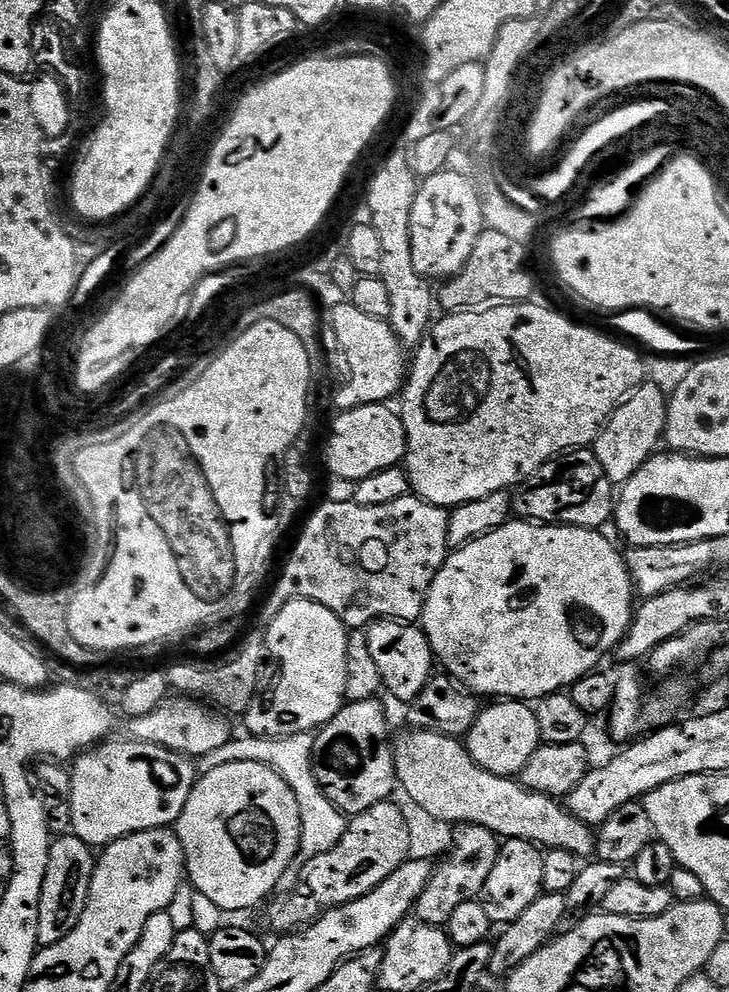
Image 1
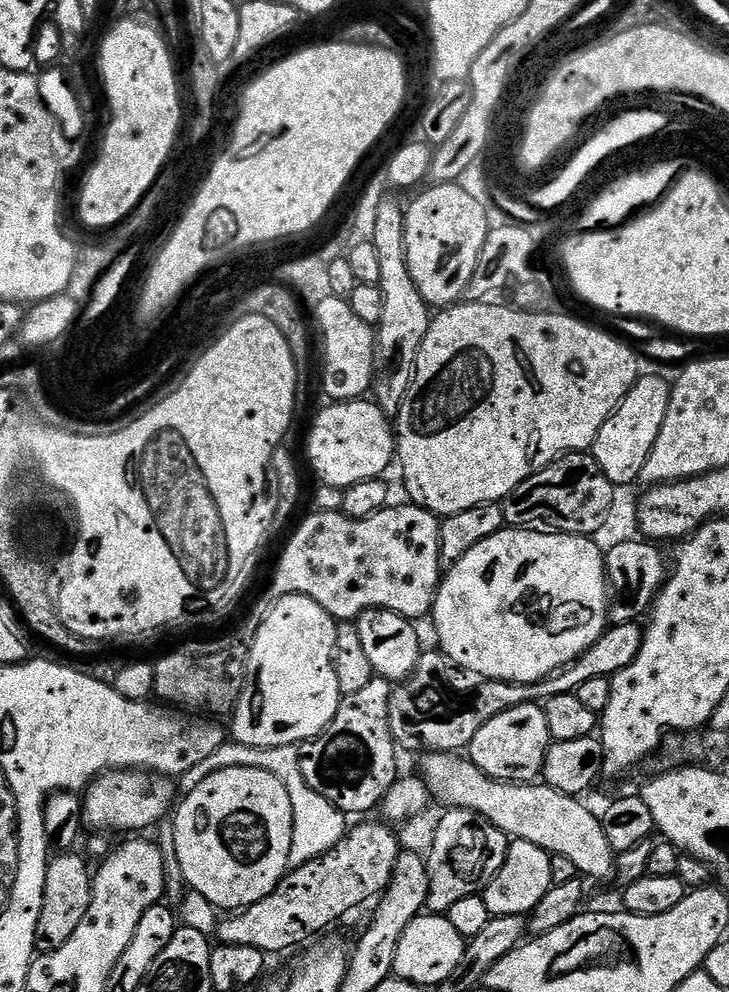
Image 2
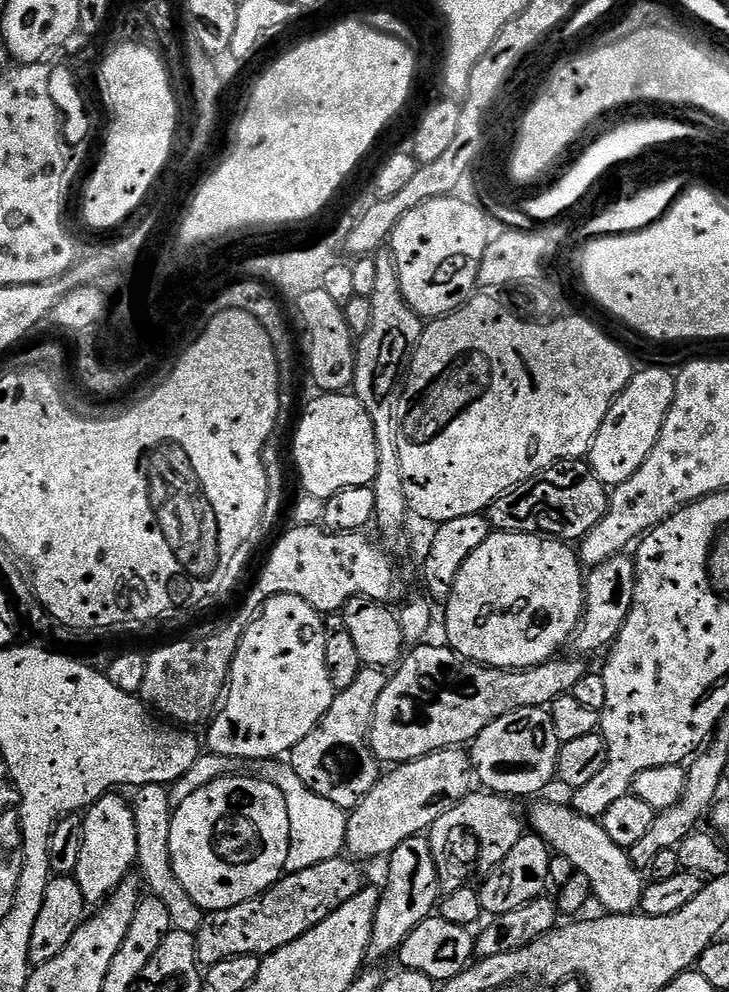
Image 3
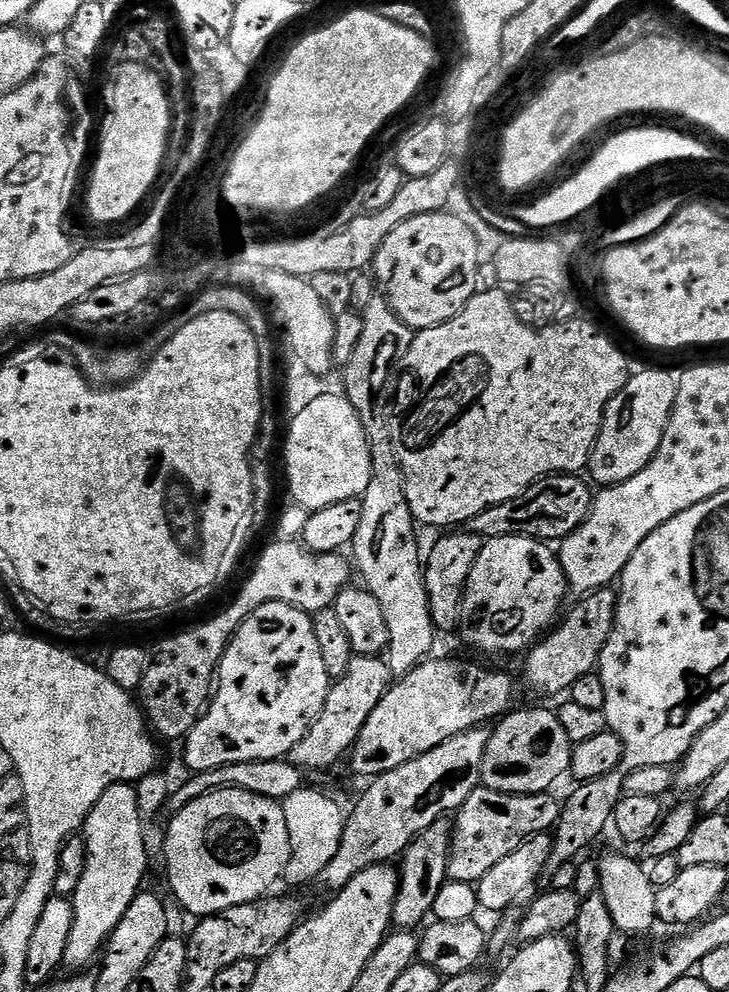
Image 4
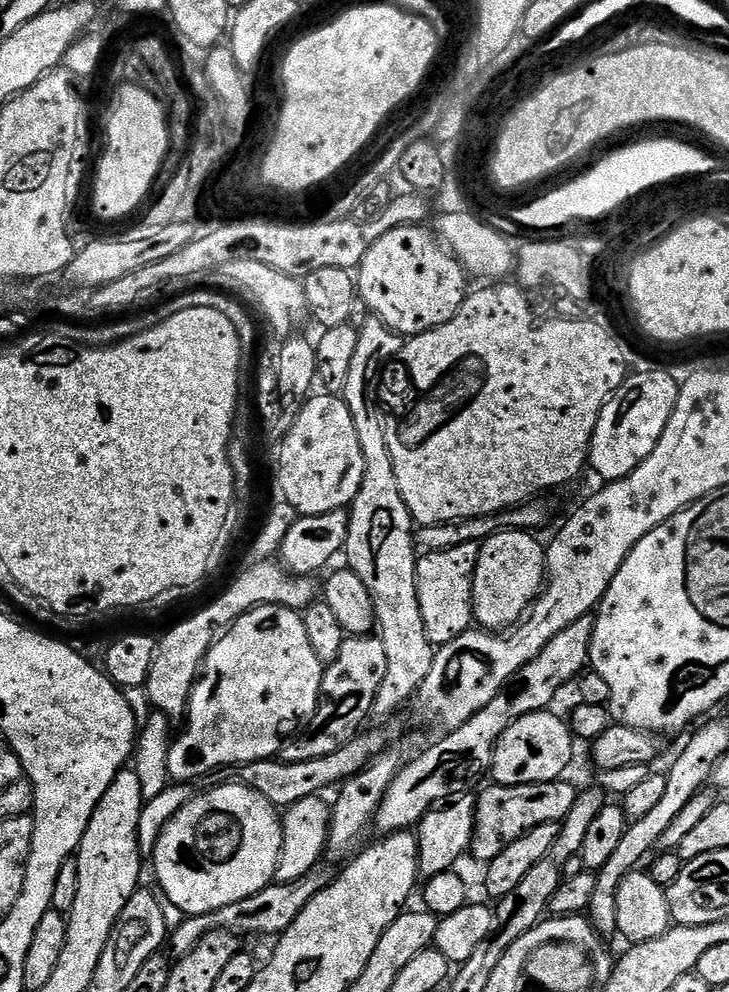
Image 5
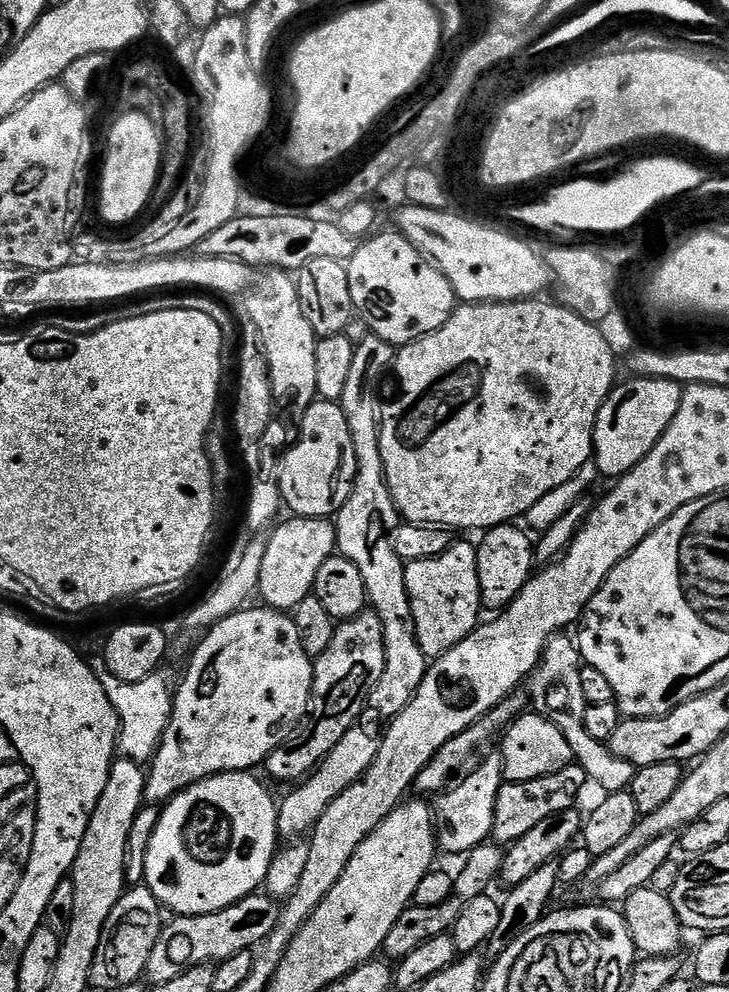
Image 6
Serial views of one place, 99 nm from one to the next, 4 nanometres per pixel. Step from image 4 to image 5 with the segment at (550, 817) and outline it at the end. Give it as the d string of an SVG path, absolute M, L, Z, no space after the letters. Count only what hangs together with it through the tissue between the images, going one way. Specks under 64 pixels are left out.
M561 778L541 784L518 786L489 783L489 788L476 796L476 821L470 856L481 862L493 860L502 854L502 850L506 850L506 846L510 846L510 842L518 842L522 834L534 830L534 826L559 824L566 818L566 814L570 814L578 795L578 788L566 781Z

